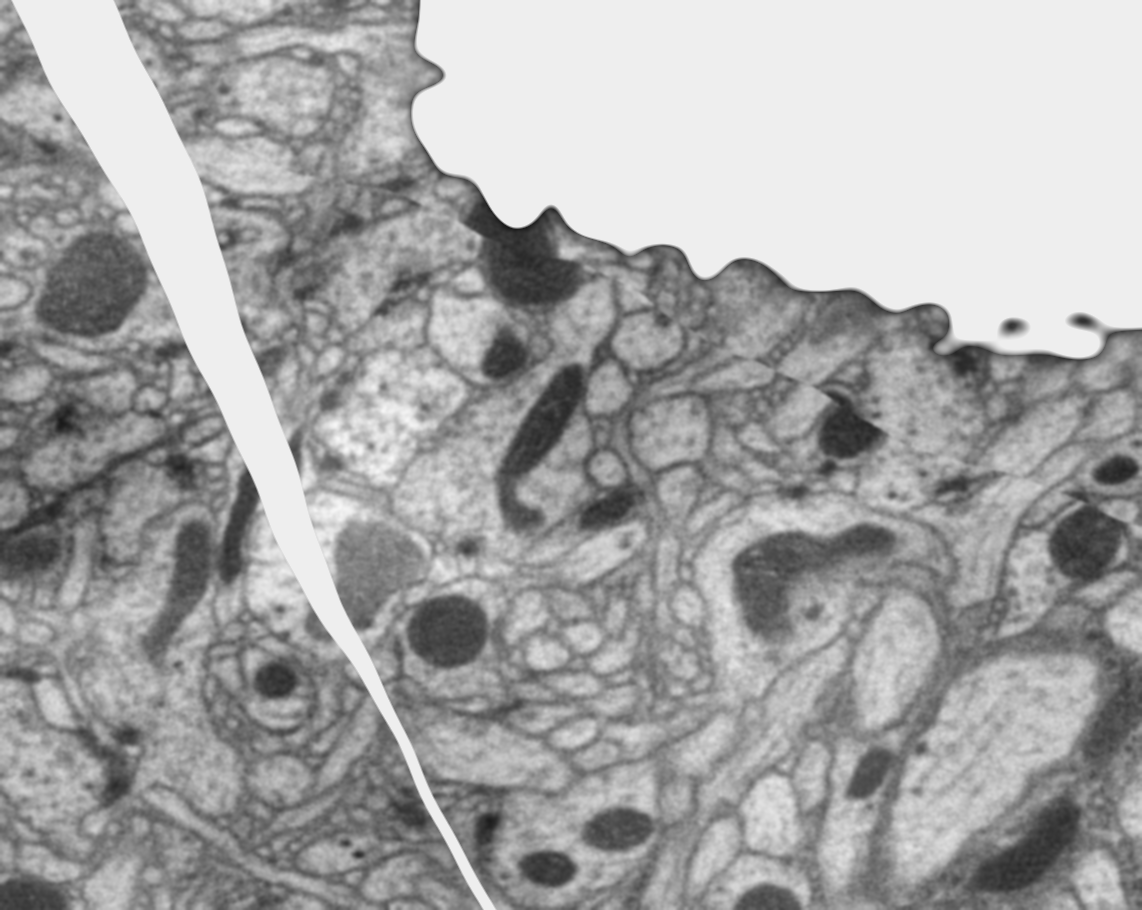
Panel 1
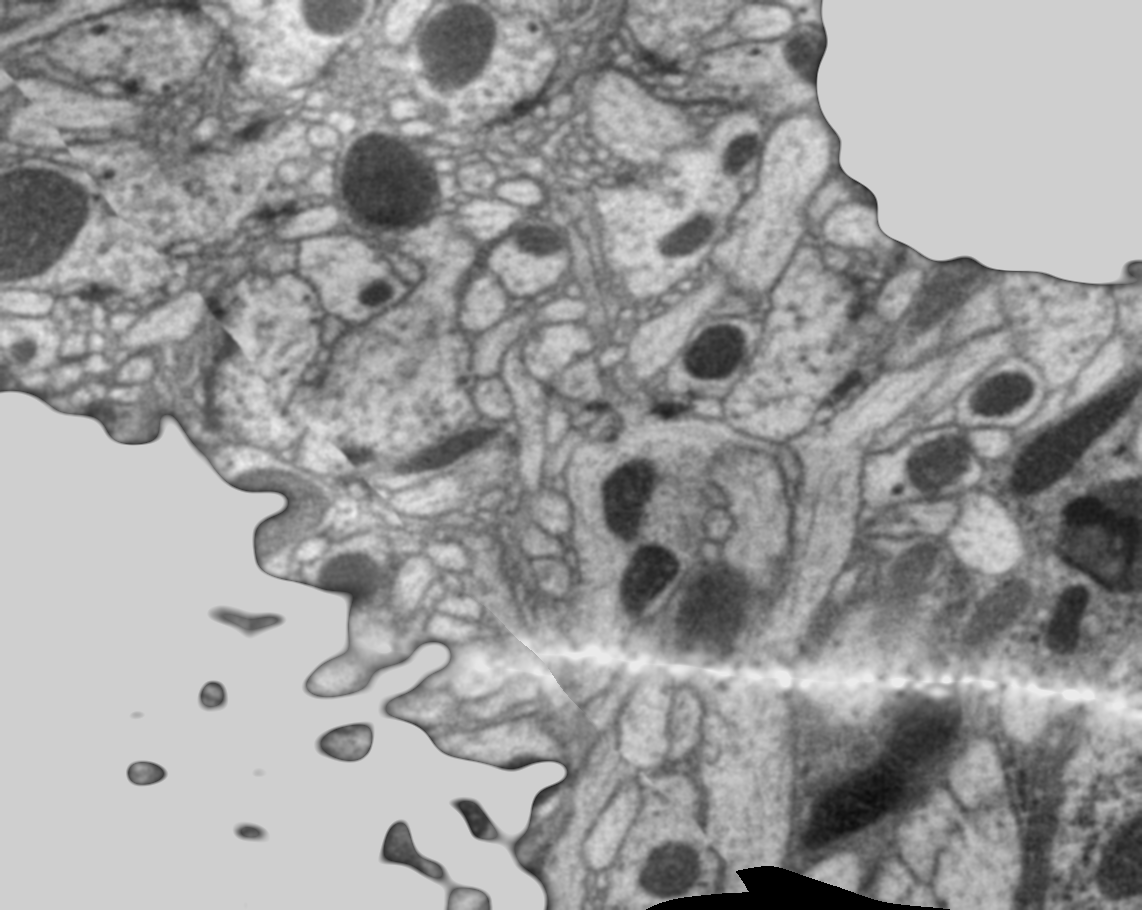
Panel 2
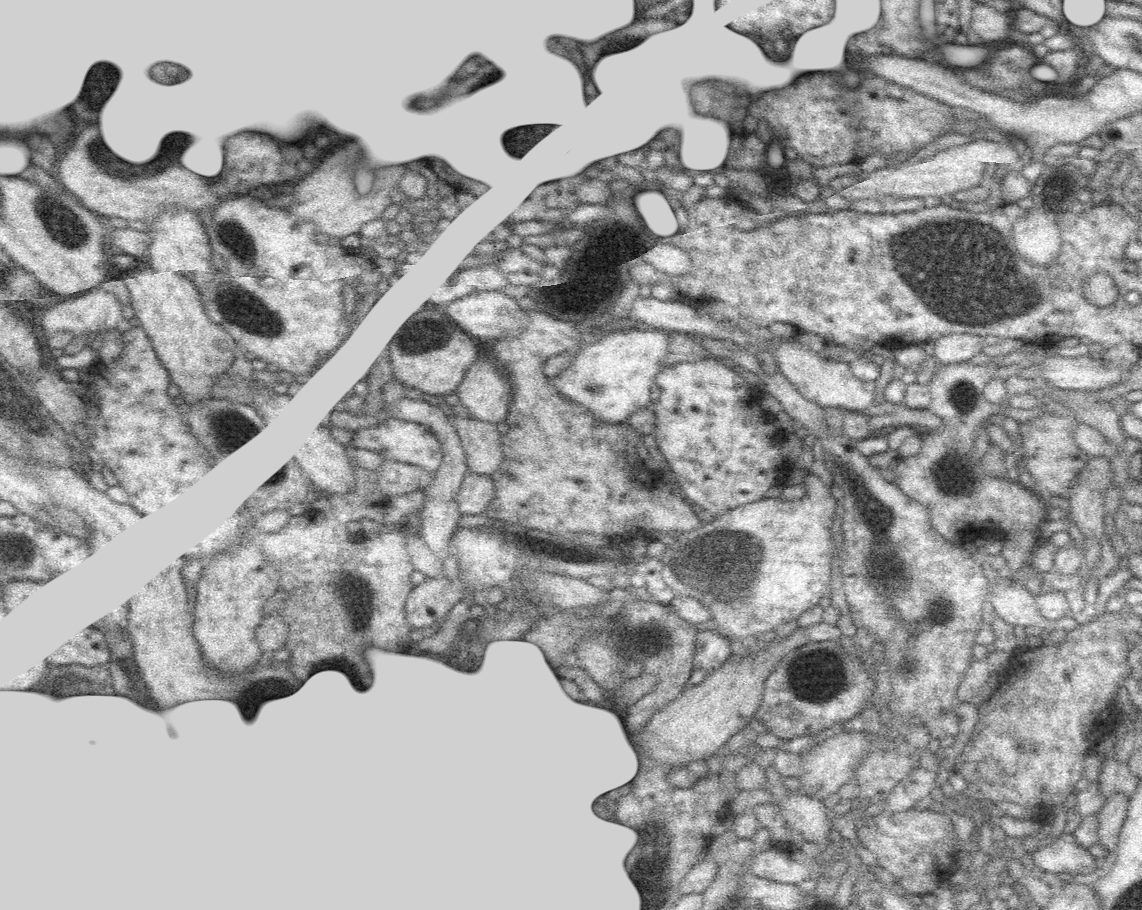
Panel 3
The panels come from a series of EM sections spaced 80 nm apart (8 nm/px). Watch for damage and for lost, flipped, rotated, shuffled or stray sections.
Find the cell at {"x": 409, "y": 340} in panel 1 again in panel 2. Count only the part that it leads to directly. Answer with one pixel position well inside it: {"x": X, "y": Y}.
{"x": 267, "y": 256}

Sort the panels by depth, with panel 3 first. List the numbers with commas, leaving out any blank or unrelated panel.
3, 2, 1

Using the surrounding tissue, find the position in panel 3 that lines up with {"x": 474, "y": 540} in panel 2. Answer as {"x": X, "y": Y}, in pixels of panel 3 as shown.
{"x": 505, "y": 634}

